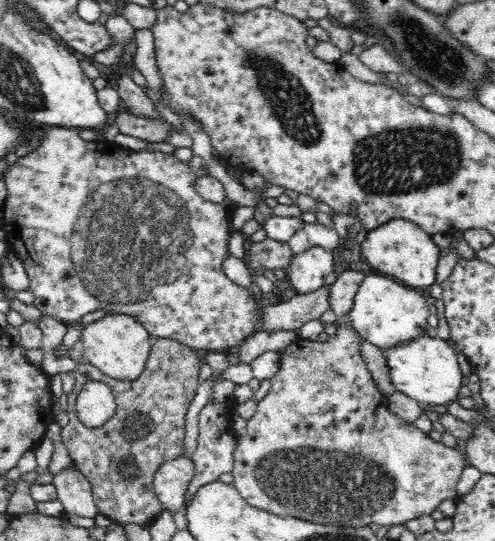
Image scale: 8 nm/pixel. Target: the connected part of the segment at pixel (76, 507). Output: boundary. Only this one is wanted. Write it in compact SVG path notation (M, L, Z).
M75 465L57 472L52 483L57 490L57 499L64 505L65 515L72 513L82 518L94 519L99 514L92 499L94 494L90 481Z

